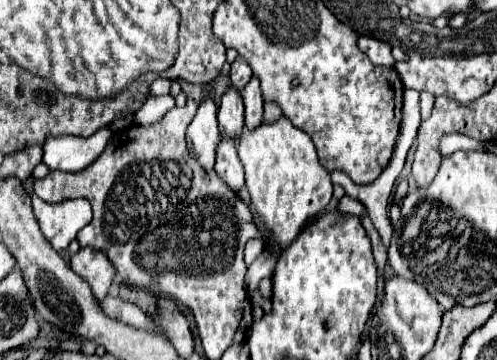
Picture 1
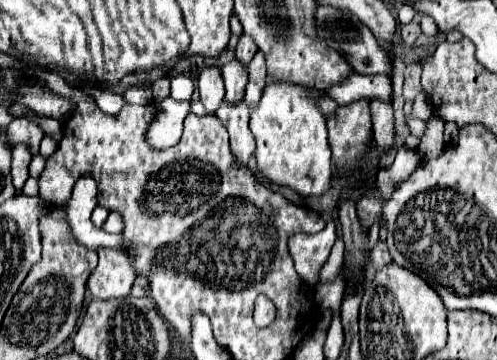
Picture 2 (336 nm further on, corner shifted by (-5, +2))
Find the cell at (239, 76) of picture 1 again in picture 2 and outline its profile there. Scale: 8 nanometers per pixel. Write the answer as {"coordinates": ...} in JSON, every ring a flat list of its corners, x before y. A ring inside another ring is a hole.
{"coordinates":[[241,35,241,37,239,37,239,43,237,43,237,49,235,49,237,59,239,59,243,65,247,65,247,63,253,59,255,53,257,53,257,45,251,41,251,37]]}

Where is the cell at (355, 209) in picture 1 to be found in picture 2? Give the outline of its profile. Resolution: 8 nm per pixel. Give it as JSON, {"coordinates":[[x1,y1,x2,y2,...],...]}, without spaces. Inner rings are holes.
{"coordinates":[[333,221,315,235,297,233,289,239,289,253,295,261,295,271,309,287,315,287,319,283,319,271,327,263,335,239]]}

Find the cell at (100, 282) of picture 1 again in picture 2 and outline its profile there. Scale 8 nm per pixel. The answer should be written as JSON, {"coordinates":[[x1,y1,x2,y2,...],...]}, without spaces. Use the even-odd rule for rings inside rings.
{"coordinates":[[99,249,99,265,89,277,89,291,97,299,117,299,129,295,137,271,127,253,115,249]]}

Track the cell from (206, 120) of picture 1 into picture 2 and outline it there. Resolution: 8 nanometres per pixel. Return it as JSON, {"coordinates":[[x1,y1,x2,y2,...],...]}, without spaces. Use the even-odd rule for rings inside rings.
{"coordinates":[[203,67,199,73,199,95,201,95,201,103,209,113,215,113,219,109,219,105,225,99,225,87,223,87,223,77,221,77,221,69,219,67]]}

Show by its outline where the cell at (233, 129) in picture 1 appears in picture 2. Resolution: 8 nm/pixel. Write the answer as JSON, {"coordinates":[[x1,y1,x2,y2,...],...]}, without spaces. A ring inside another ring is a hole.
{"coordinates":[[237,59,227,61,223,67,223,81,225,81,225,101,229,105,241,103,245,97,245,85,247,85,247,67,239,63]]}

